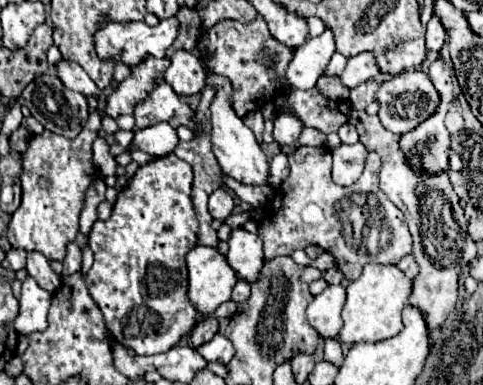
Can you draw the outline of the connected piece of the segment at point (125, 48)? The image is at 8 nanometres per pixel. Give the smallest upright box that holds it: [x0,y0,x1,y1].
[95,17,179,67]

